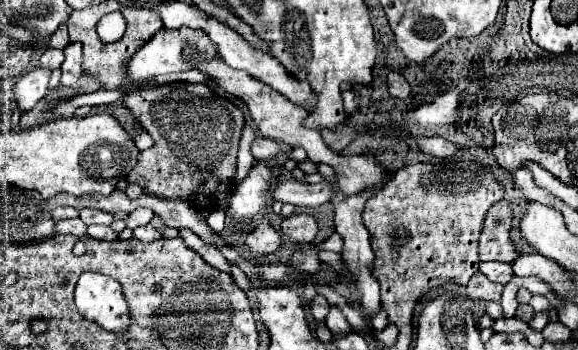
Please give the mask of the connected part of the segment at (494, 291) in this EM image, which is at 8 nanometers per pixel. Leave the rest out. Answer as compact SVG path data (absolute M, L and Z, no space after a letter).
M475 273L467 283L467 295L485 299L485 301L499 301L501 291L503 291L503 285L489 281L483 273Z

